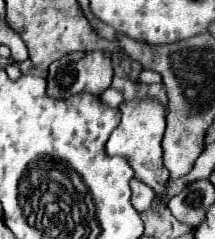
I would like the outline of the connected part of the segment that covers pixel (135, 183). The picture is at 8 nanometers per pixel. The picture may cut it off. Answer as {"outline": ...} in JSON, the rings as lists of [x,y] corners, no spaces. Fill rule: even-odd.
{"outline":[[[133,178],[131,180],[131,204],[135,206],[135,210],[137,212],[145,212],[145,210],[149,210],[151,208],[151,204],[153,204],[153,190],[151,188],[147,188],[147,184],[143,184],[141,180],[137,180],[137,178]]]}

